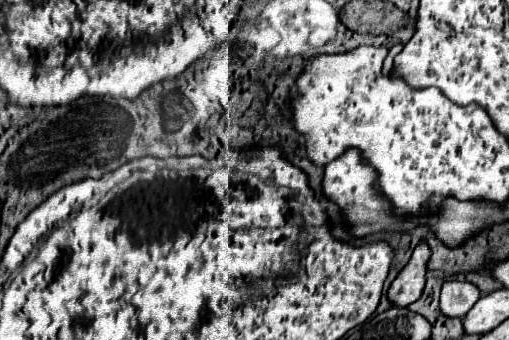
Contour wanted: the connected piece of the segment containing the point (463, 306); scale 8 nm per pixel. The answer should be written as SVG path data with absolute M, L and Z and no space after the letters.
M444 282L442 296L440 296L440 308L450 318L462 316L462 314L468 314L480 296L479 289L470 282Z

